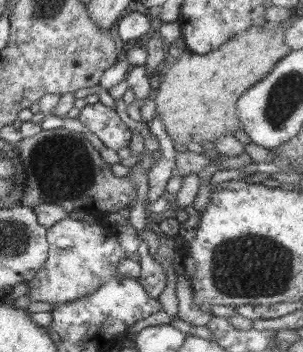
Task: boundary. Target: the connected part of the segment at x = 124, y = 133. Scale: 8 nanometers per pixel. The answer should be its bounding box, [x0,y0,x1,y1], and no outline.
[79,101,132,149]

